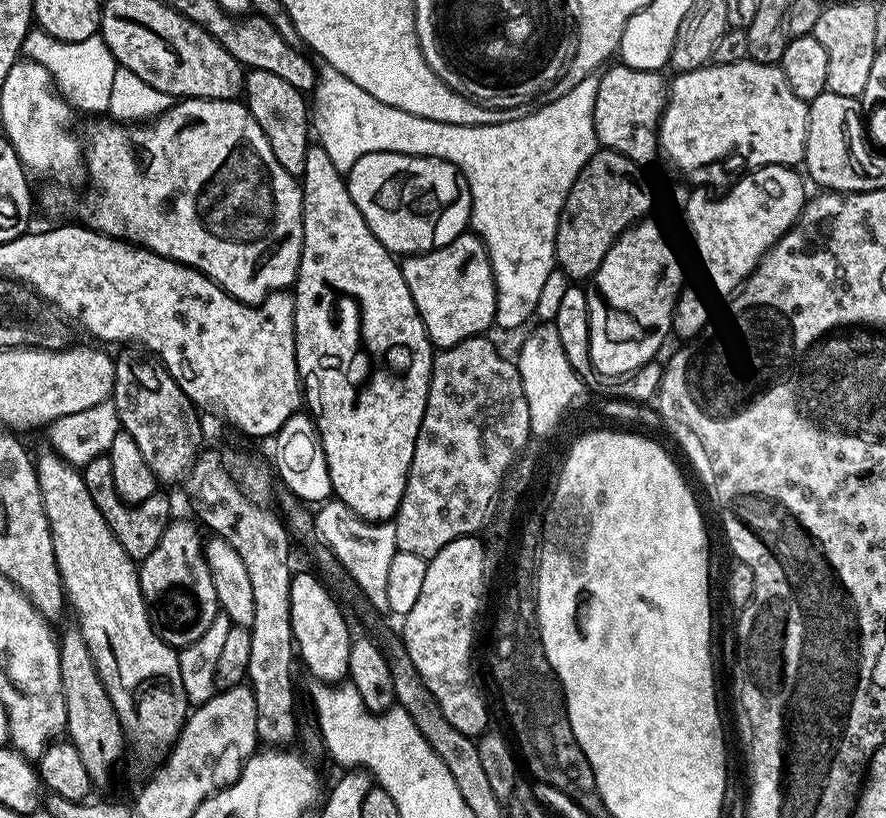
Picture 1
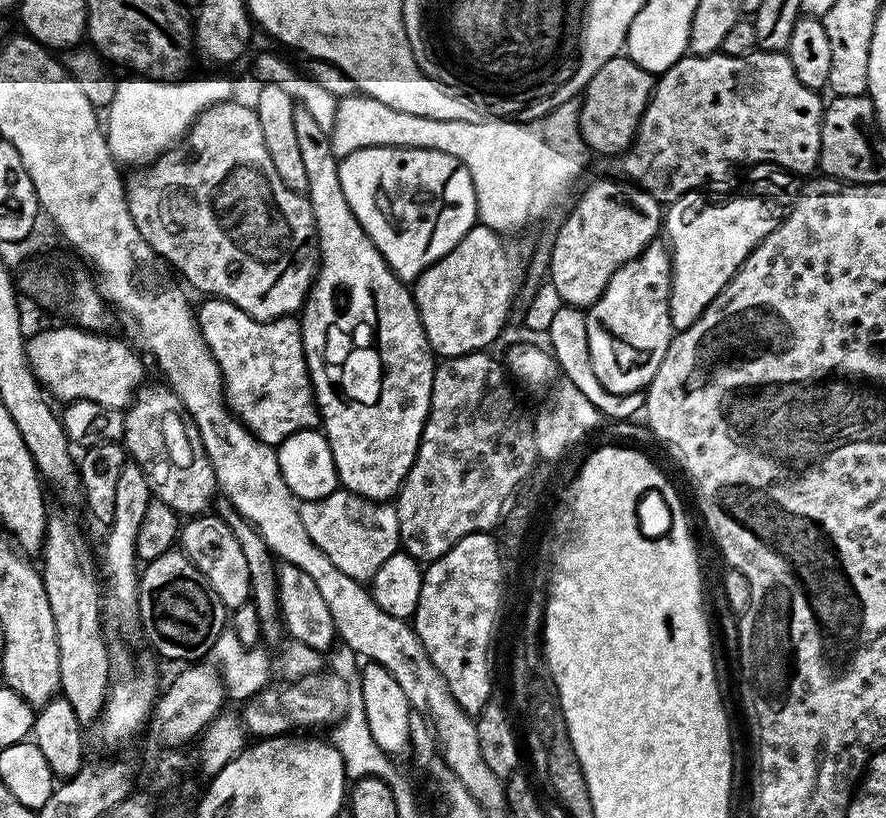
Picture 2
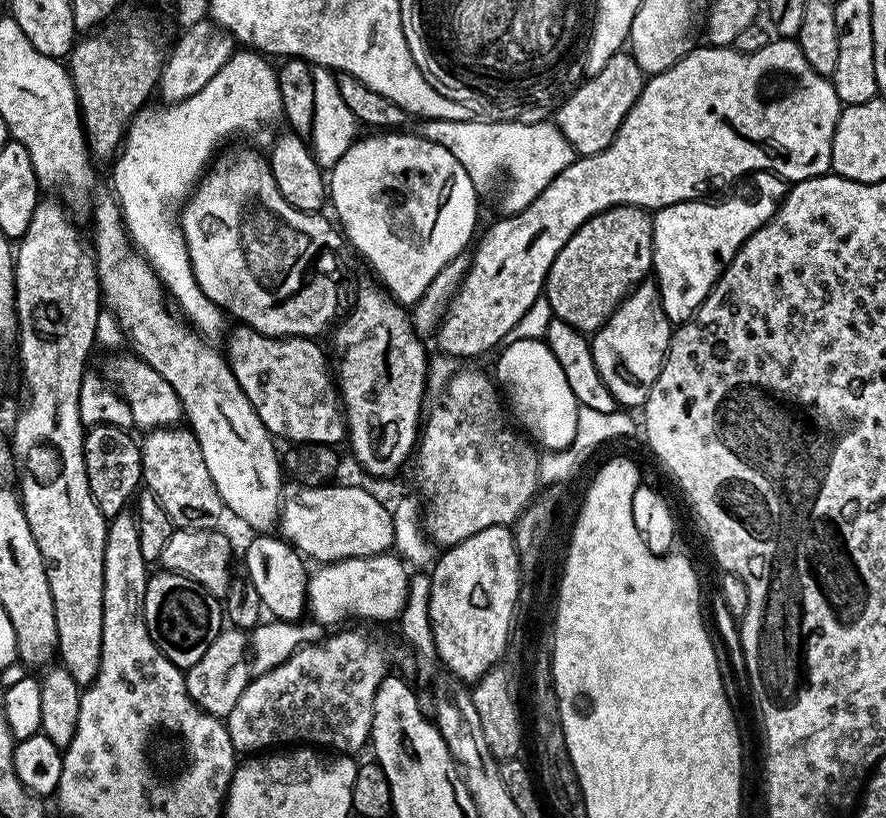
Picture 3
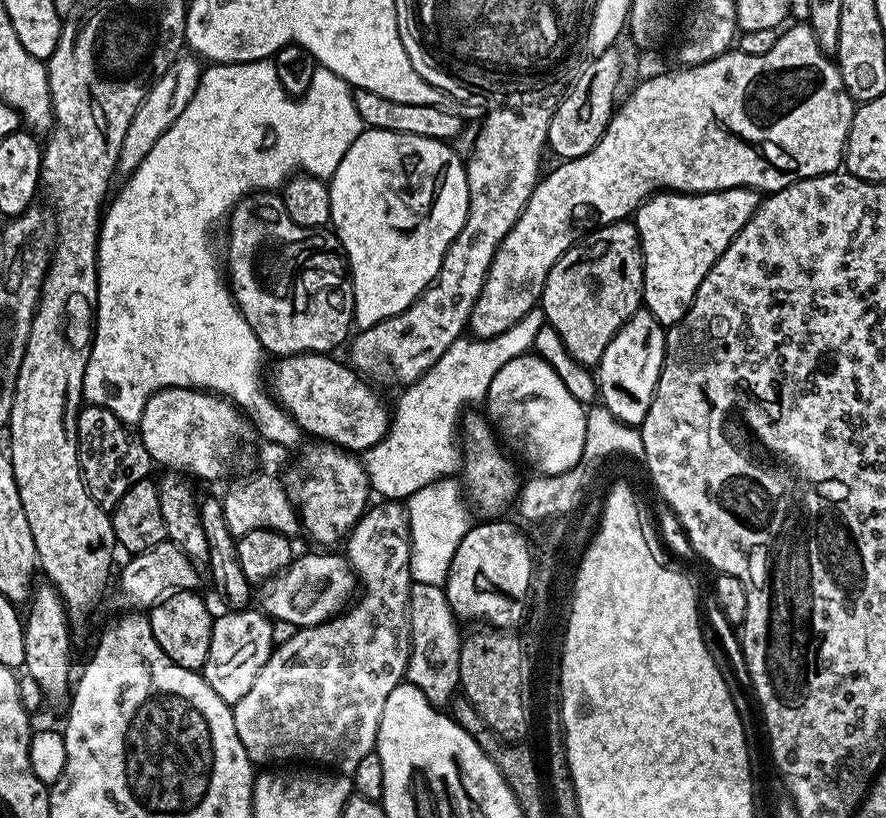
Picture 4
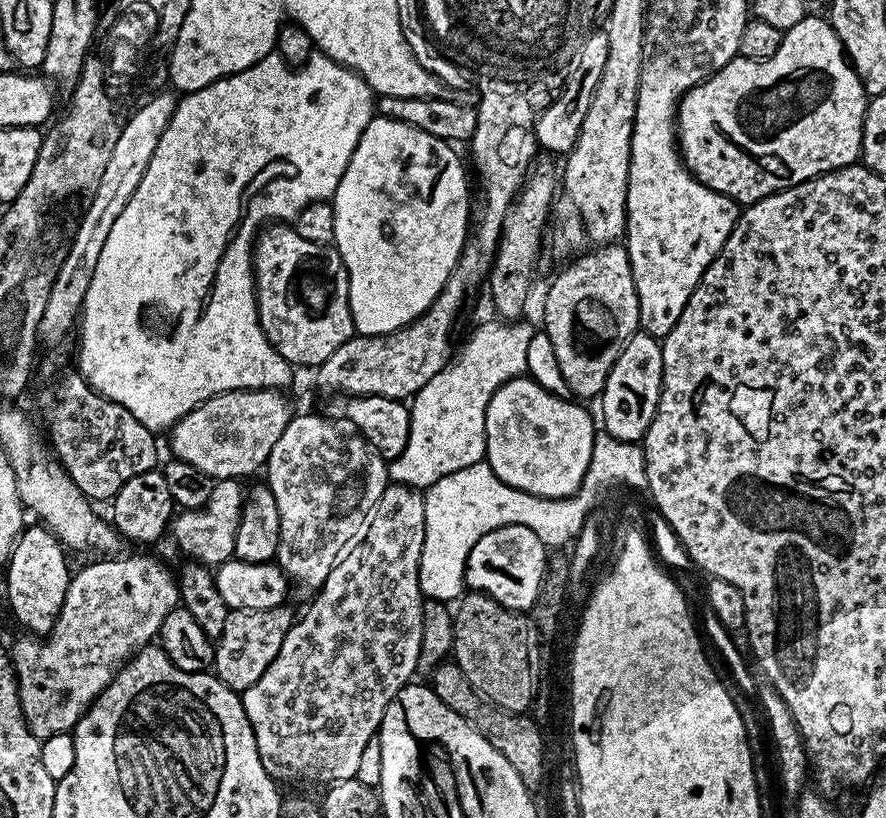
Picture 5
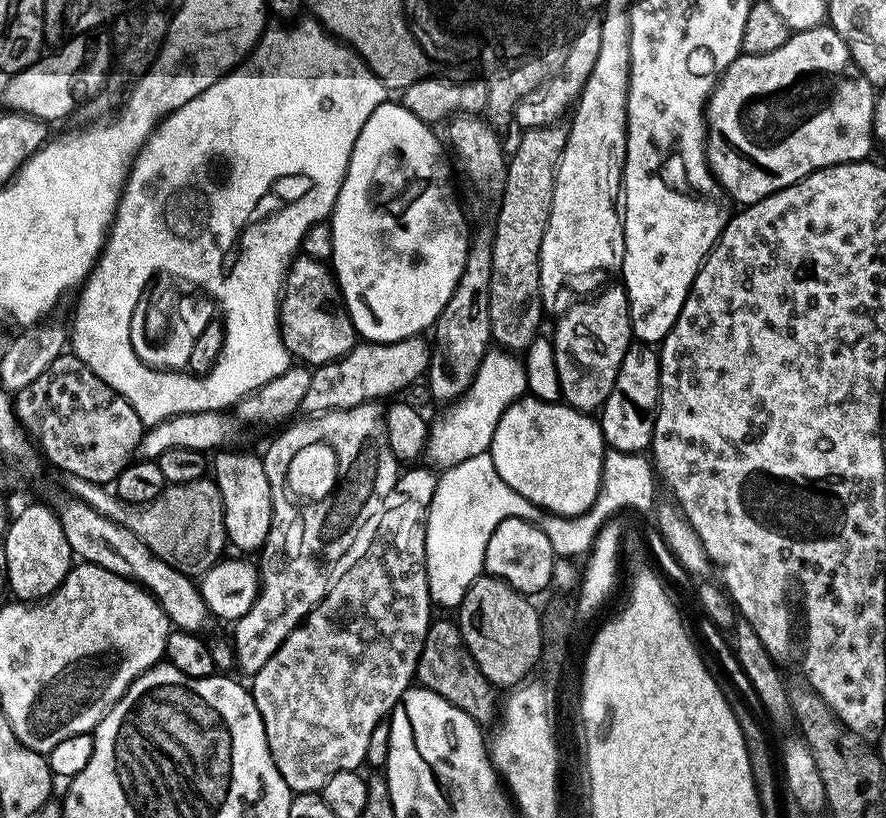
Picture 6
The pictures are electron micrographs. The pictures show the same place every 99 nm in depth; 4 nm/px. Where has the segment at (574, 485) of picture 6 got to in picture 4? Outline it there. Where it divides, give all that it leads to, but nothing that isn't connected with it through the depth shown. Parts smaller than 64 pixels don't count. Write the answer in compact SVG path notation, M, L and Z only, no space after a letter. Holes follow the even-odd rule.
M525 354L502 366L490 382L487 404L492 431L513 453L524 452L539 475L562 475L582 458L588 418L585 405L573 398L562 378L540 356Z

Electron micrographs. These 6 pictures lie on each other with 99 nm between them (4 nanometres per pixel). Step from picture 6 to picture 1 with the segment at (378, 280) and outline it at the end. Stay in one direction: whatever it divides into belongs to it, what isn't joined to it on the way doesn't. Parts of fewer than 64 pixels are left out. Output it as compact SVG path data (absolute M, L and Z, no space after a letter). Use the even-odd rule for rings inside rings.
M371 152L354 162L346 179L354 206L358 206L370 230L393 254L430 252L449 244L457 236L457 229L469 227L472 195L462 186L455 166L445 160L397 152ZM455 212L460 228L452 229L448 219Z

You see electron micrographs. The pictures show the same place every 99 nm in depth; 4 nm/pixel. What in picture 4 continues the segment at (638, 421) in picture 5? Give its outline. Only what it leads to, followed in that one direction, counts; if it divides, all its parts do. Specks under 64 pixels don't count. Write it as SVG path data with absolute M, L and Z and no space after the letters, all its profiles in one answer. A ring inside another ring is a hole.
M641 310L633 314L616 331L610 346L606 346L606 354L602 354L598 365L598 396L606 410L623 424L639 426L646 418L646 410L650 410L650 402L656 393L656 383L664 365L665 335L665 325L659 324L654 318L654 314Z

